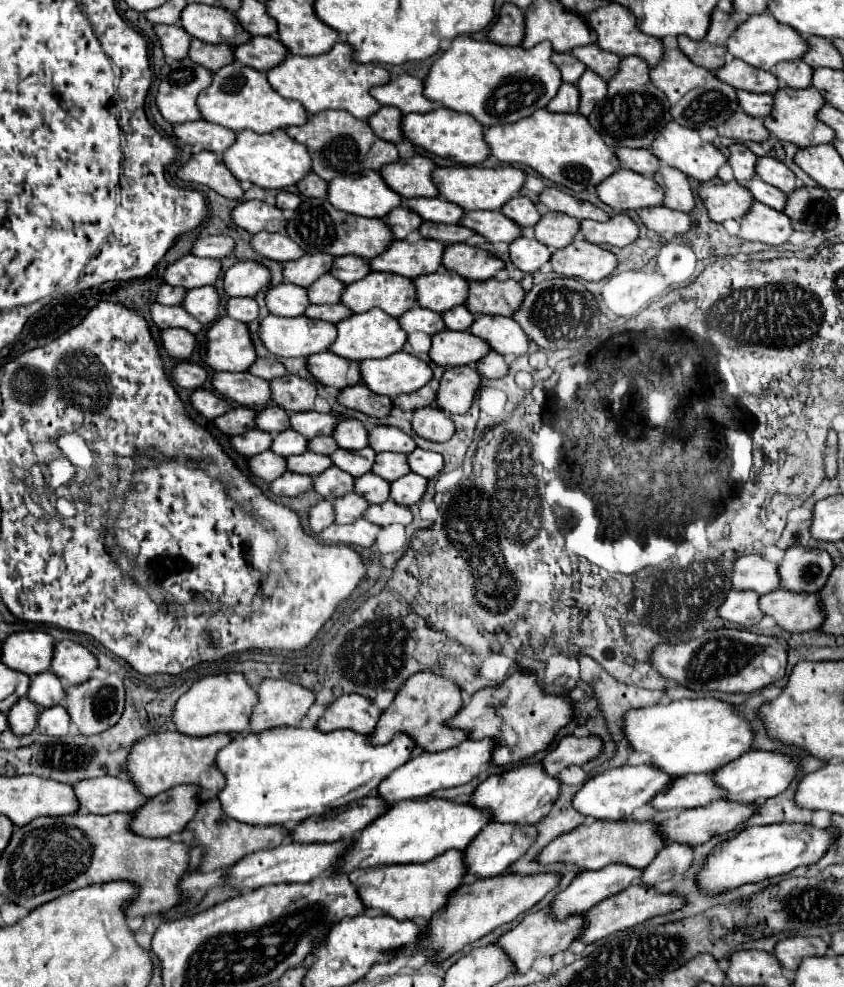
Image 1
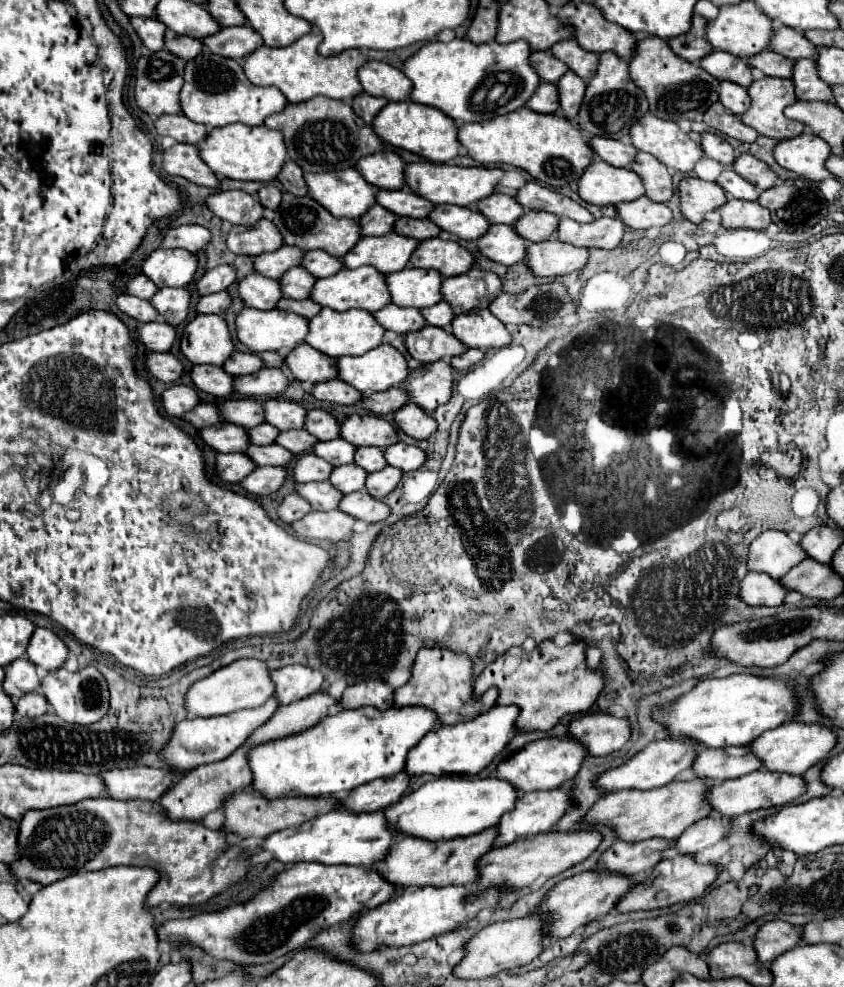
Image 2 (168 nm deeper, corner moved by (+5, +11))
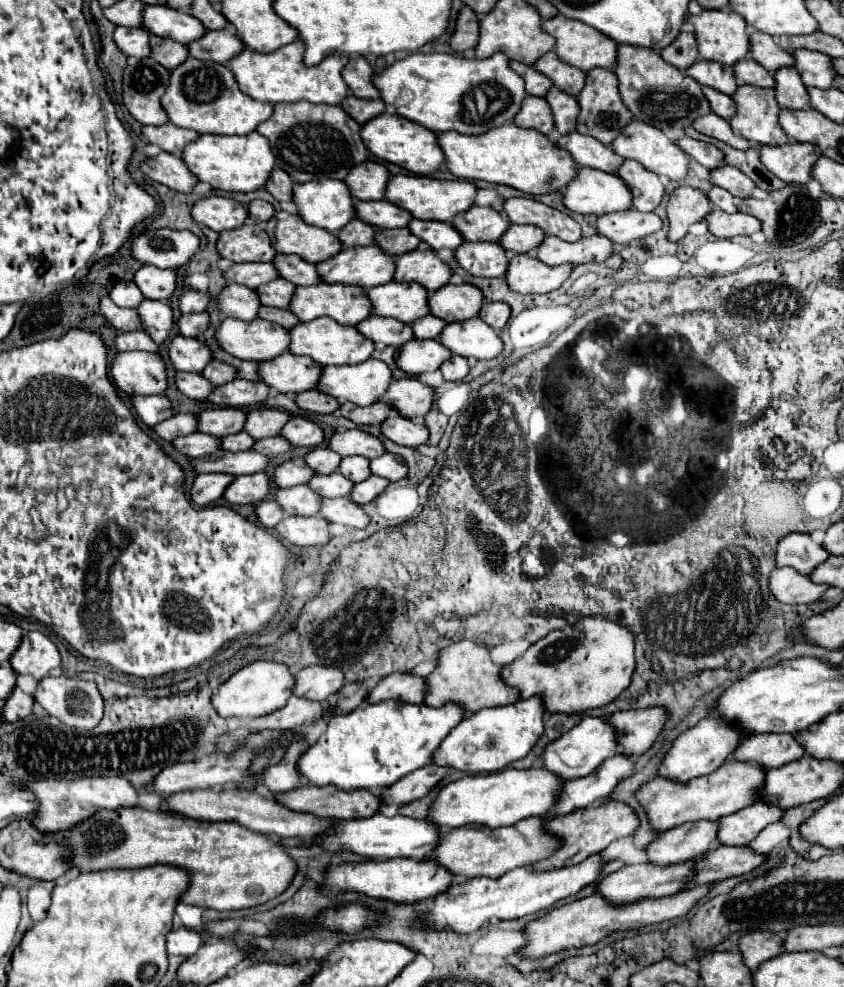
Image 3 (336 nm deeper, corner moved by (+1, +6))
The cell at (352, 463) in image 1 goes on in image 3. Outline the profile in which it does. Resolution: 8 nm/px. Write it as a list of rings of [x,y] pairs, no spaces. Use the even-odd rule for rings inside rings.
[[[315,447],[313,451],[309,451],[303,461],[315,471],[315,473],[333,473],[337,471],[339,463],[341,463],[341,457],[331,451],[329,447]]]

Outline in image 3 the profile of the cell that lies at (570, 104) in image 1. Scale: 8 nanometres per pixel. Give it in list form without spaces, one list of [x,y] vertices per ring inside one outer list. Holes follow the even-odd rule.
[[[531,95],[525,97],[521,111],[513,119],[513,123],[523,129],[537,129],[539,133],[545,135],[553,131],[553,115],[549,111],[547,101],[541,97],[531,97]]]

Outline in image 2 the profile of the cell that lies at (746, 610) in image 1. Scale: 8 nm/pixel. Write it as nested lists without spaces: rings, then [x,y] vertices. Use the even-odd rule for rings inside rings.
[[[749,572],[739,586],[739,598],[747,606],[781,606],[789,590],[763,572]]]

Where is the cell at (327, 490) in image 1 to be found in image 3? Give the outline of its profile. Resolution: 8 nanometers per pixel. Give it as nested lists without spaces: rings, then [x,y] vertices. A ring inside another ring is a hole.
[[[295,457],[295,459],[287,459],[283,461],[275,473],[273,473],[273,481],[277,483],[277,487],[295,487],[301,483],[307,483],[315,473],[305,465],[303,459]]]

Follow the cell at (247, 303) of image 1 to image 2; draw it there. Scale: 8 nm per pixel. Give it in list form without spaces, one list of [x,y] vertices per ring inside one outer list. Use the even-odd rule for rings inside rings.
[[[215,292],[209,296],[201,296],[197,304],[199,314],[225,314],[225,310],[231,306],[233,296],[229,292]]]

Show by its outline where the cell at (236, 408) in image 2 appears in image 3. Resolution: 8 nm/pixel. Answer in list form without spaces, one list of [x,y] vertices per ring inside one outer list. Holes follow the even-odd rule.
[[[211,407],[197,415],[197,431],[213,437],[225,437],[239,433],[245,423],[245,413],[241,409]]]

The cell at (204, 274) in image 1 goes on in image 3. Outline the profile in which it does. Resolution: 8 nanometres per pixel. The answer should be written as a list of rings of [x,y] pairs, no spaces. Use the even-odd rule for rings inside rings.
[[[151,265],[141,267],[133,281],[137,283],[137,287],[141,289],[145,299],[157,299],[157,301],[165,301],[173,295],[175,291],[175,283],[177,283],[177,275],[173,269],[157,269]]]

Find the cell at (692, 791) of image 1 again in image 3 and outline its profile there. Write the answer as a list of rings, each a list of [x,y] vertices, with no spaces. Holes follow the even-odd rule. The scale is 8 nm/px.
[[[759,733],[759,735],[747,737],[737,747],[735,759],[759,763],[765,769],[773,769],[795,761],[803,753],[805,749],[797,745],[795,735],[791,733]]]

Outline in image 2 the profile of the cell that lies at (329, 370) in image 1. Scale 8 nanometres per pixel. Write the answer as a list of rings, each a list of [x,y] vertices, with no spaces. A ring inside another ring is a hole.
[[[299,344],[297,348],[293,348],[285,356],[285,364],[301,382],[317,384],[337,378],[337,360],[329,360],[329,356],[321,356],[321,352],[313,352],[309,344]]]

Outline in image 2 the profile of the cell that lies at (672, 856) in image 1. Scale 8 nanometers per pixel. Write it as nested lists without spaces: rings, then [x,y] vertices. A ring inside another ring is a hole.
[[[711,816],[711,818],[703,818],[697,820],[693,826],[689,826],[673,844],[671,848],[677,854],[697,854],[707,846],[717,844],[729,828],[729,820],[721,818],[721,816]]]

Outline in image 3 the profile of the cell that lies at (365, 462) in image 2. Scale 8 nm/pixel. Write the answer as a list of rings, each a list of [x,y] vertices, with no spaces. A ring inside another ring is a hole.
[[[345,457],[337,469],[341,475],[349,477],[353,483],[365,481],[371,473],[369,473],[369,459],[365,457]]]

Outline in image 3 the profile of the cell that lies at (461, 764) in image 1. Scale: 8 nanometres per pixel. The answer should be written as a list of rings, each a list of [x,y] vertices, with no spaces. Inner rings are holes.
[[[541,697],[521,699],[511,705],[493,709],[481,709],[481,713],[467,715],[441,743],[433,763],[447,765],[453,769],[467,769],[471,773],[493,773],[501,771],[517,759],[523,759],[543,735],[545,705]]]

